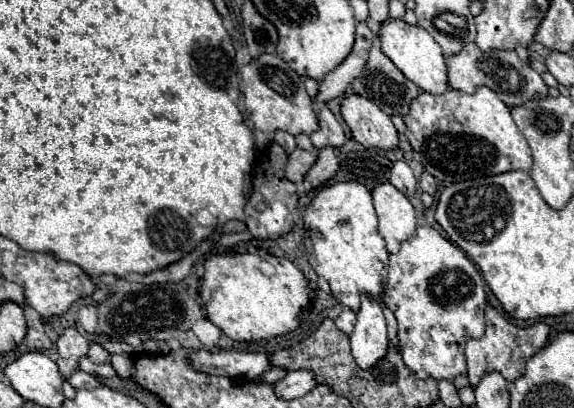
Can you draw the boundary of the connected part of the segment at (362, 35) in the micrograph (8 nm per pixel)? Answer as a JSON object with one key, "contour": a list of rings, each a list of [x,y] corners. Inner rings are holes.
{"contour":[[[357,23],[355,45],[351,53],[323,77],[323,81],[319,83],[319,93],[315,97],[315,103],[329,103],[331,99],[347,91],[347,87],[353,83],[353,79],[361,73],[363,65],[367,63],[367,53],[371,43],[373,43],[373,33],[367,27],[367,23]]]}

